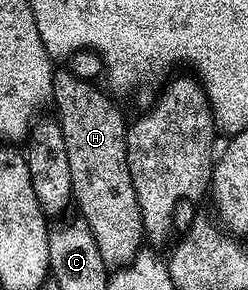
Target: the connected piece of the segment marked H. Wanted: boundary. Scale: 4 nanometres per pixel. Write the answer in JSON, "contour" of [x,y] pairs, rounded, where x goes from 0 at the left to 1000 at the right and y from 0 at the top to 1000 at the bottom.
{"contour":[[[238,238],[218,259],[210,366],[234,376],[226,403],[258,455],[258,514],[274,524],[274,593],[290,607],[294,707],[306,724],[315,710],[310,734],[355,772],[427,921],[472,924],[516,914],[577,859],[581,772],[565,703],[548,690],[548,648],[532,648],[532,607],[516,593],[508,548],[516,407],[492,397],[488,372],[456,352],[464,341],[423,307],[415,310],[282,241]]]}

